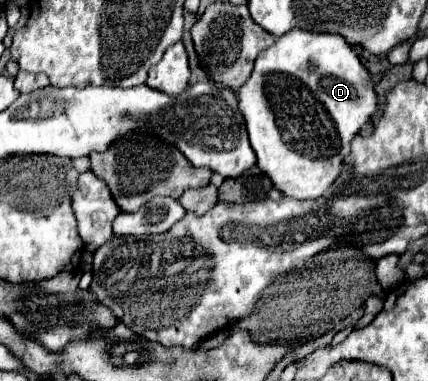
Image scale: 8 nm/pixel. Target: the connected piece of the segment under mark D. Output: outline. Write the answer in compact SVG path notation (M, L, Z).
M300 29L284 33L272 47L258 55L250 79L236 91L236 97L260 171L272 179L278 191L294 199L318 199L340 171L348 169L342 161L350 151L350 141L376 111L376 93L370 73L352 47L338 35L320 35Z

